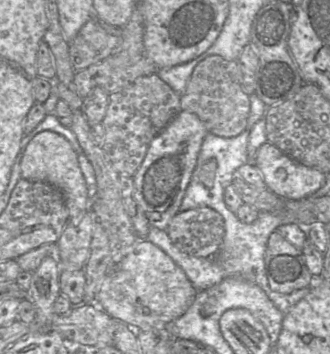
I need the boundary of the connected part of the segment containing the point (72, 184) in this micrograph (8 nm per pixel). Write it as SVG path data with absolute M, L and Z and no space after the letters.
M51 131L27 134L22 139L19 165L22 178L48 182L63 192L70 218L90 210L91 194L80 168L78 155L62 135Z

